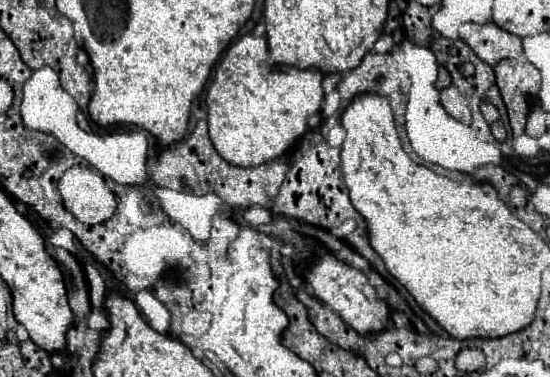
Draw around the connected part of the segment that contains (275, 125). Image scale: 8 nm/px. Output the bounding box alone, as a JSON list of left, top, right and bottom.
[207,35,324,167]

